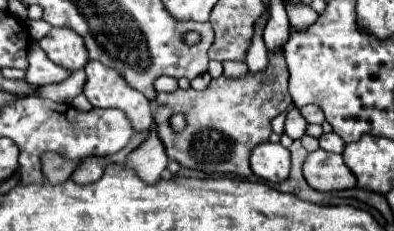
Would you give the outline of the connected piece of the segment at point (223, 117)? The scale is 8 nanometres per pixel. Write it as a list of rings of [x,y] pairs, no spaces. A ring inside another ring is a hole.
[[[269,53],[269,67],[261,73],[247,73],[239,79],[217,77],[211,79],[209,87],[203,91],[177,89],[173,93],[155,95],[155,123],[157,137],[161,139],[169,159],[181,163],[189,169],[199,169],[207,175],[239,175],[249,177],[249,155],[259,143],[269,141],[271,121],[291,107],[293,99],[287,89],[289,71],[285,67],[283,55]],[[173,113],[183,113],[187,117],[187,127],[175,133],[169,127],[169,117]]]

